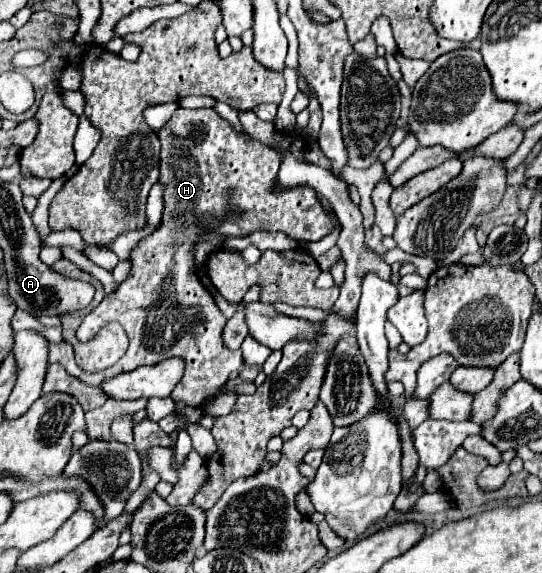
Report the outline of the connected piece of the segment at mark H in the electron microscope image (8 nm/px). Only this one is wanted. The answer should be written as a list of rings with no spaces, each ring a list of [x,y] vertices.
[[[179,107],[167,125],[163,125],[159,131],[155,131],[161,141],[161,167],[159,167],[159,185],[163,185],[163,217],[157,229],[143,237],[137,247],[129,255],[131,273],[129,277],[117,285],[113,293],[107,293],[85,319],[81,325],[81,341],[91,341],[101,327],[105,327],[111,321],[117,321],[127,337],[129,337],[129,349],[127,353],[109,369],[97,371],[97,373],[85,373],[73,357],[73,351],[69,351],[69,343],[51,343],[49,347],[48,361],[61,363],[69,375],[89,383],[93,387],[99,387],[103,381],[117,377],[119,373],[133,371],[139,365],[155,365],[169,357],[181,357],[185,359],[185,375],[179,381],[179,385],[173,389],[171,399],[173,401],[185,401],[187,405],[199,407],[203,405],[215,391],[221,387],[230,373],[241,371],[244,367],[240,349],[230,351],[223,345],[222,331],[227,319],[217,311],[217,305],[213,303],[213,297],[209,291],[201,285],[199,275],[195,271],[195,247],[197,247],[197,229],[213,229],[219,235],[225,237],[245,237],[253,231],[283,231],[291,239],[297,241],[319,241],[325,235],[331,235],[339,227],[339,219],[335,213],[327,211],[321,201],[317,199],[317,193],[309,187],[295,187],[285,193],[275,193],[275,177],[277,169],[281,165],[281,159],[285,153],[291,153],[297,161],[305,161],[305,139],[297,133],[287,135],[283,131],[275,131],[275,147],[265,145],[261,141],[253,141],[245,137],[243,133],[235,131],[233,125],[219,117],[215,109],[185,109]]]

